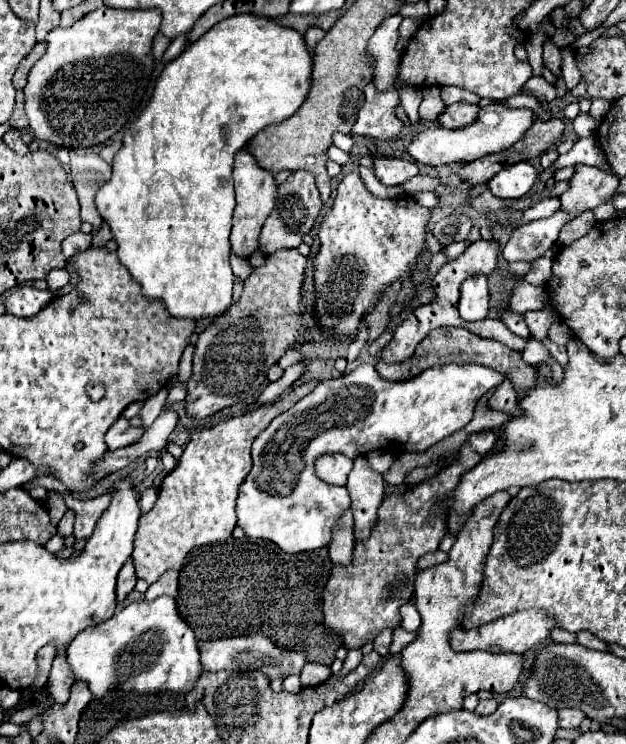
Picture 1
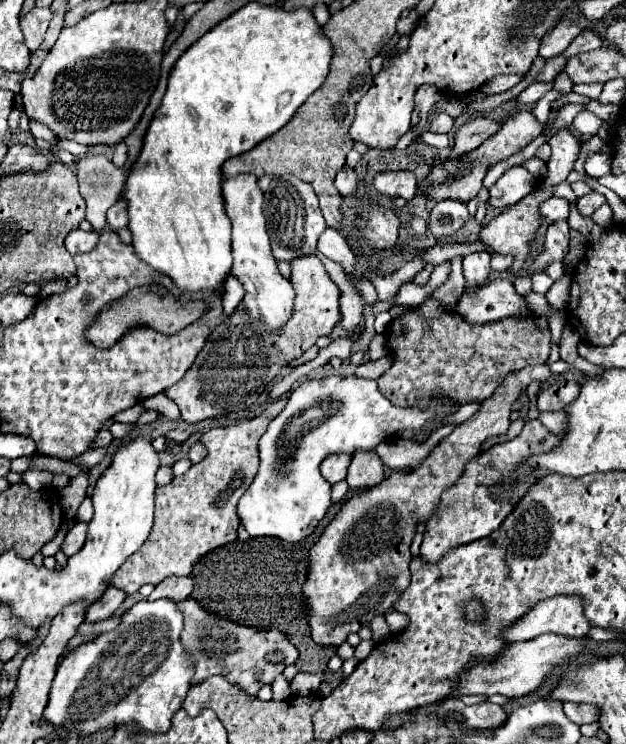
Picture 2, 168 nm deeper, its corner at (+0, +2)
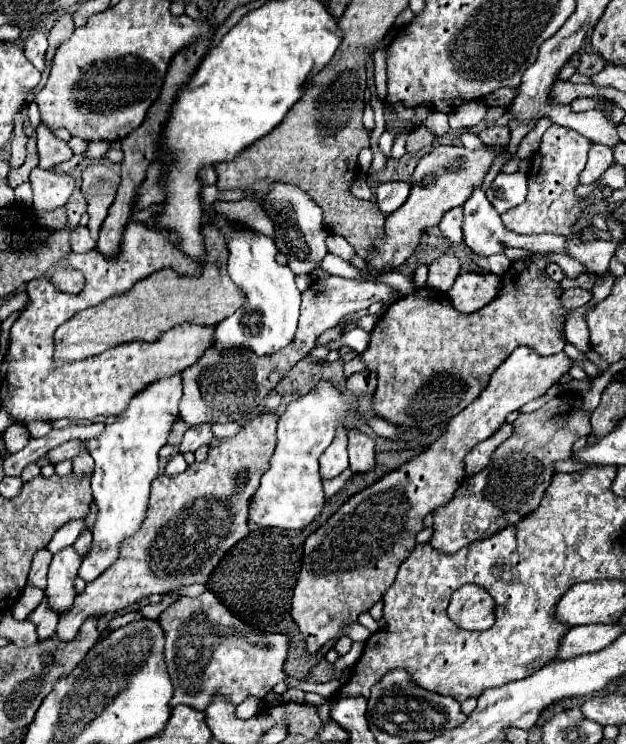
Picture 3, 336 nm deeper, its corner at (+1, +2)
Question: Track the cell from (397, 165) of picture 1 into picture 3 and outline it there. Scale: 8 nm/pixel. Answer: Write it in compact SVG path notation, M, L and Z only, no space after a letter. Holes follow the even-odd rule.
M384 182L384 184L378 184L378 190L376 190L376 204L380 208L380 212L384 214L392 214L394 210L398 210L408 194L410 194L410 184L408 182Z

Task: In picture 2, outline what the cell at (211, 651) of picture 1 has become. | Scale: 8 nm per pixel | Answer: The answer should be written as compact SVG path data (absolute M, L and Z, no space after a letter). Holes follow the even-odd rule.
M193 598L183 600L179 610L185 622L181 642L195 660L195 684L219 674L247 694L255 696L263 684L271 684L285 670L285 666L293 664L299 656L299 650L279 630L257 630L229 622L225 618L215 618L213 614L199 610L199 602Z

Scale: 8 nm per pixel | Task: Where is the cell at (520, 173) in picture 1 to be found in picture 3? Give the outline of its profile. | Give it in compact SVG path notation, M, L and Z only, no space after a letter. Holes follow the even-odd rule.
M500 172L490 188L486 190L486 196L490 204L498 210L498 214L504 214L506 210L518 206L524 202L528 192L528 176L522 172L514 174L504 174Z

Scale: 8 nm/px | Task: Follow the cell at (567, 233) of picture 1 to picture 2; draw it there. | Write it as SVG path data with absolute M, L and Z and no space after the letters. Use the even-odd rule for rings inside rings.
M593 192L593 194L587 194L587 196L579 198L579 202L577 202L577 210L579 210L579 214L581 214L581 216L591 218L591 214L593 214L599 206L603 206L605 202L607 202L607 198L605 198L603 194Z

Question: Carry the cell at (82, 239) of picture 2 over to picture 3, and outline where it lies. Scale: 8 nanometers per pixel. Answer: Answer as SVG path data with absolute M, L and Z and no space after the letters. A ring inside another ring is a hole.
M76 226L70 242L72 242L72 252L88 252L88 250L96 248L96 240L92 240L92 236L88 234L88 230L84 226Z

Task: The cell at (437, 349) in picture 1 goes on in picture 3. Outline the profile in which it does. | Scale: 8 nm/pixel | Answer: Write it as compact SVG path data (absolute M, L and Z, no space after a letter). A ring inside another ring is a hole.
M544 258L512 262L512 270L508 270L508 274L502 276L504 288L500 298L496 298L492 306L486 306L476 314L456 312L446 292L432 288L420 288L418 292L390 304L386 314L378 318L368 348L360 354L366 362L366 368L378 374L378 386L374 392L374 406L378 410L378 416L404 428L426 430L436 424L446 424L480 396L492 372L518 346L528 346L542 356L562 352L564 340L560 338L560 328L568 312L560 304L560 296L564 290L558 286L558 282L552 282L544 272L548 262L550 260Z

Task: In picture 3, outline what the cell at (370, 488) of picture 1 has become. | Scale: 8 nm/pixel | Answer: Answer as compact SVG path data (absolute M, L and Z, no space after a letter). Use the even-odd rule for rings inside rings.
M360 430L356 434L350 434L348 454L350 454L352 474L364 474L374 468L374 440L368 434Z

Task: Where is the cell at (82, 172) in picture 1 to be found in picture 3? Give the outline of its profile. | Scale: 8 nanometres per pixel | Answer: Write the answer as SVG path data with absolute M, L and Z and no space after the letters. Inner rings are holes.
M90 164L82 172L82 194L88 202L88 230L94 240L98 240L98 230L114 202L120 184L120 174L104 164Z

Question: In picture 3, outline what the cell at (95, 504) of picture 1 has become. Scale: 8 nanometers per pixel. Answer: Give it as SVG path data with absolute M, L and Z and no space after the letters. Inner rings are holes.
M68 546L54 554L50 570L48 570L48 606L54 612L64 612L72 606L72 600L76 596L74 590L74 576L80 568L82 556L74 550L74 546Z

